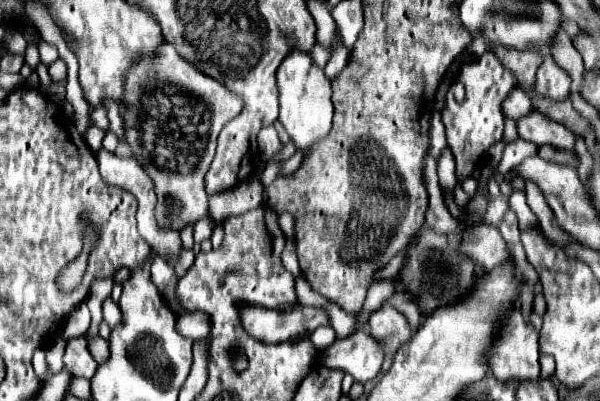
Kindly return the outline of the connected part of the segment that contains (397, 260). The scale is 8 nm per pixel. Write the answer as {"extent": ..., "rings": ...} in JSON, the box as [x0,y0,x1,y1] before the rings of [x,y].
{"extent":[375,252,407,280],"rings":[[[401,252],[401,254],[397,254],[383,270],[379,270],[375,275],[375,280],[379,280],[379,278],[389,278],[389,276],[395,276],[399,270],[401,270],[401,266],[403,266],[403,262],[407,260],[407,252]]]}

